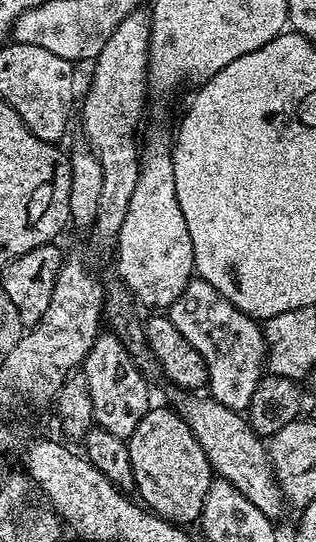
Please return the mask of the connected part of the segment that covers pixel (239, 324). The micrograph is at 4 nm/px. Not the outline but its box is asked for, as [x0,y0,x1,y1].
[169,277,267,412]

